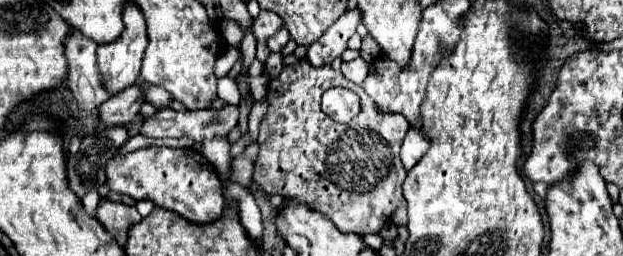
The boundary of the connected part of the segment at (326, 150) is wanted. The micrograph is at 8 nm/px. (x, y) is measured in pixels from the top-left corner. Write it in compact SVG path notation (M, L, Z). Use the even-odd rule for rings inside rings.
M301 59L301 61L295 63L295 65L283 67L281 75L269 81L265 105L267 105L267 113L263 115L263 119L261 119L261 123L259 123L259 141L257 141L257 143L259 143L259 155L257 155L255 169L253 169L253 181L259 185L261 191L265 191L265 193L269 193L269 195L279 193L279 195L283 195L283 197L287 197L287 199L291 199L291 201L295 201L295 203L303 203L303 205L307 205L309 209L319 211L321 215L325 215L327 219L331 219L333 225L335 225L339 231L343 231L343 233L357 233L357 235L379 233L379 231L391 221L391 215L393 215L399 207L407 207L407 201L405 201L403 191L401 191L401 185L403 185L403 181L405 181L405 177L407 177L407 169L405 169L403 163L401 163L399 149L401 149L401 141L403 141L403 137L405 137L405 133L407 133L407 129L409 129L409 121L407 121L401 113L383 113L383 111L373 103L373 99L363 91L363 87L359 87L359 85L347 81L341 71L335 71L331 65L315 67L315 65L307 63L305 59ZM331 87L347 87L347 89L355 91L355 93L361 97L361 113L359 113L355 119L351 119L349 123L339 125L339 123L335 123L333 119L329 119L329 117L325 117L325 115L321 113L321 95L323 95L327 89L331 89Z

